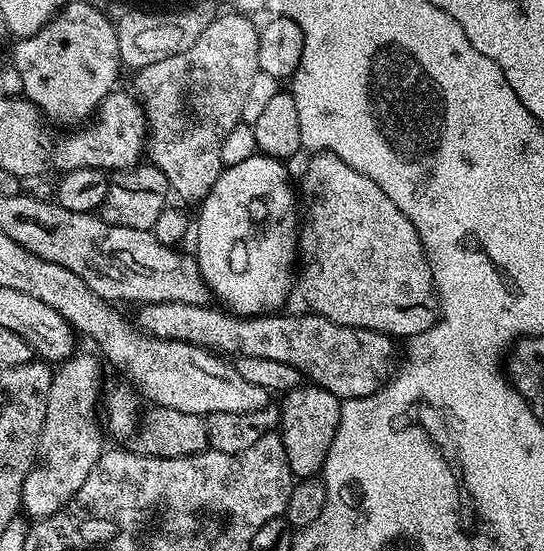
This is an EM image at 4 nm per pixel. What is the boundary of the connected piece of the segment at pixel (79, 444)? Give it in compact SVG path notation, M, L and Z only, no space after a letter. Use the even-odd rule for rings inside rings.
M71 355L59 366L62 368L57 368L50 386L48 413L38 438L38 458L34 460L34 467L28 473L22 490L22 511L31 520L37 521L59 511L76 494L80 485L84 485L88 473L92 473L92 465L96 465L103 453L104 431L100 426L103 364L99 356L94 355Z

